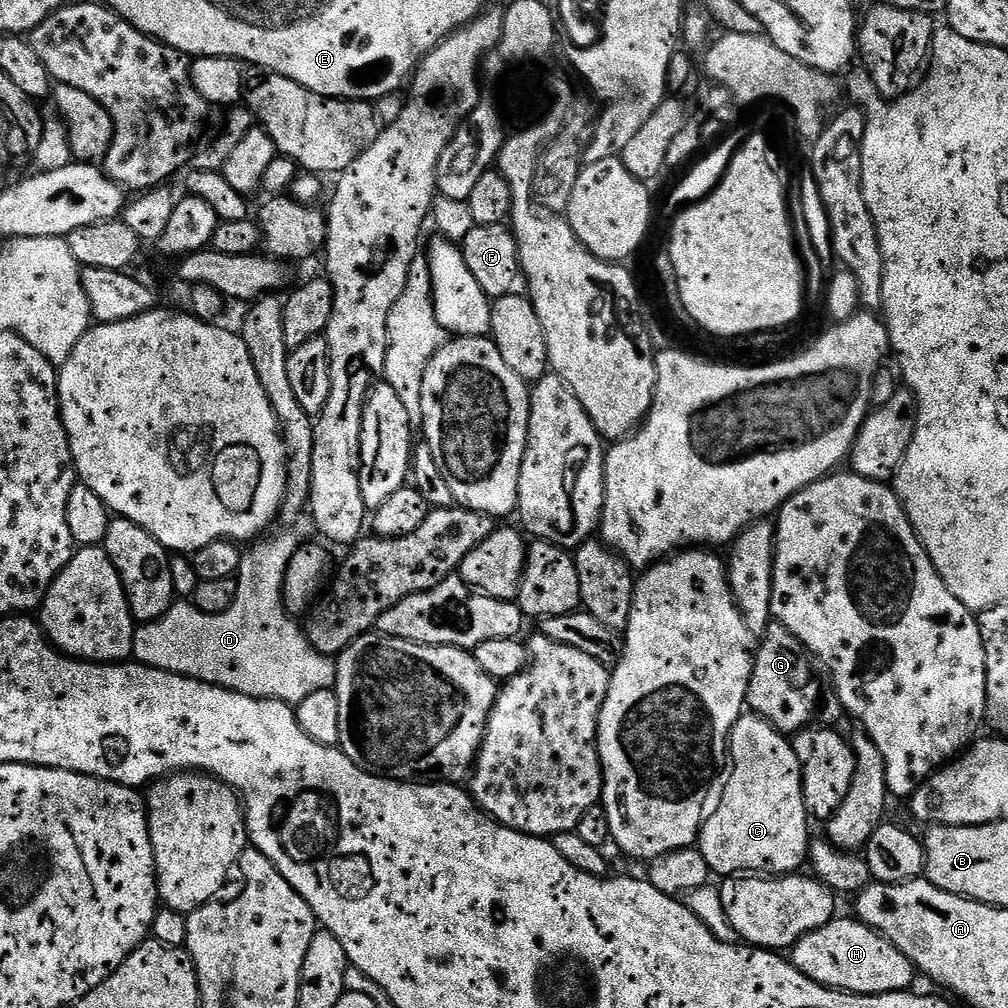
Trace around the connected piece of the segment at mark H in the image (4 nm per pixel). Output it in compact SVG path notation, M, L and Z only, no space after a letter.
M837 918L806 934L792 945L790 963L814 982L842 992L854 992L857 996L903 992L913 987L912 979L918 976L910 958L898 946L855 918Z

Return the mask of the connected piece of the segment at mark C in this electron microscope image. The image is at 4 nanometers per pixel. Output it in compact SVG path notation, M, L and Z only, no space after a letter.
M755 714L741 715L740 720L732 728L732 738L730 741L730 771L728 774L728 785L722 794L722 802L718 802L718 810L709 812L704 826L700 830L700 839L698 847L702 858L706 858L709 873L720 875L720 878L732 878L737 874L767 874L769 876L787 876L796 874L805 867L808 860L808 850L810 847L810 835L808 836L808 823L810 817L806 806L804 805L804 770L798 762L798 754L794 754L792 741L785 733L778 731L770 722L766 722L760 716Z

